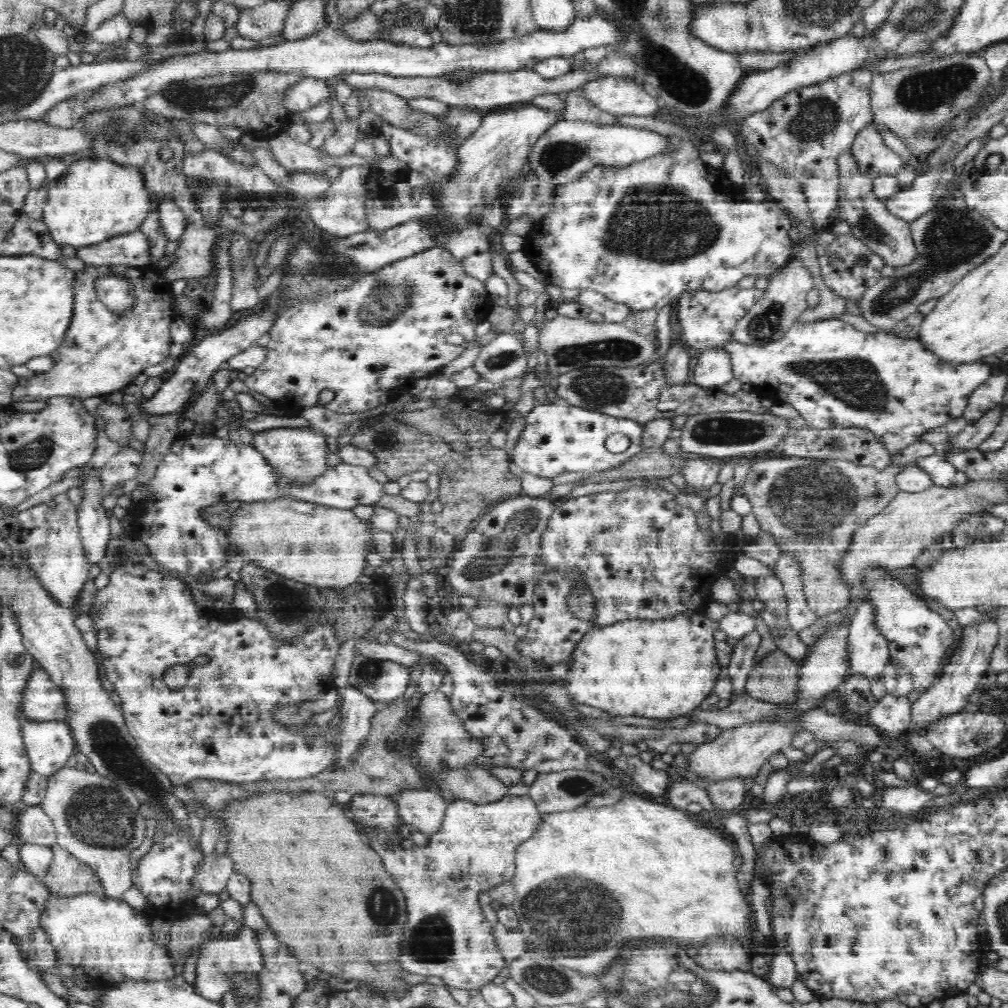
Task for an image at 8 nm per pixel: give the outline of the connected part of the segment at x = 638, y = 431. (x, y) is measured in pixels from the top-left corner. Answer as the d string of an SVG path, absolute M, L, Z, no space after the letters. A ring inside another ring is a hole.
M564 400L556 404L536 405L526 417L526 428L521 433L511 462L526 473L552 478L562 473L594 473L618 467L631 456L641 452L643 427L633 420L610 417L606 414L573 406ZM620 433L630 439L630 447L620 454L606 449L606 440Z

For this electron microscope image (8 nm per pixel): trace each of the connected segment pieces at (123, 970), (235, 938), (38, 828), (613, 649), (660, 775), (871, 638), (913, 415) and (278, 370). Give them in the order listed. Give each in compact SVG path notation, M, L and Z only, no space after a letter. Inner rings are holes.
M88 894L78 898L52 898L42 914L41 926L52 938L56 949L57 966L99 968L116 979L172 978L174 967L165 948L151 941L151 926L142 914L125 902L104 900Z
M247 927L227 937L222 935L219 941L212 941L202 946L196 968L193 989L204 999L222 1004L222 996L230 992L231 982L238 975L256 973L262 966L260 950L257 949L257 938Z
M31 806L24 812L18 813L17 823L24 844L51 849L58 845L55 826L39 806Z
M696 616L688 620L688 617L678 617L670 621L624 621L618 625L596 628L576 647L575 660L572 661L571 669L567 675L567 683L564 688L566 695L575 699L578 703L587 704L608 712L611 716L644 716L644 718L656 718L656 720L669 721L672 718L688 716L694 709L701 706L714 691L714 683L718 674L720 674L720 664L716 657L716 639L715 634L718 630L718 621L714 621L708 616Z
M620 755L609 763L624 776L630 776L644 792L655 796L664 795L664 790L670 784L671 779L665 771L654 769L650 763L642 761L638 755Z
M867 598L863 599L857 613L848 625L844 648L848 664L848 674L862 676L869 684L878 682L886 673L890 660L888 643L876 629L872 628Z
M830 319L829 321L814 321L812 323L794 323L794 326L786 333L784 338L776 342L770 342L766 346L750 346L742 345L734 341L727 346L727 352L731 356L732 378L742 382L742 384L751 384L754 389L761 395L769 394L775 402L788 403L798 413L801 418L805 420L808 426L826 429L829 427L842 427L844 430L854 427L856 429L866 430L874 434L877 442L888 451L892 458L903 456L903 450L908 446L915 445L916 442L922 441L924 437L932 432L932 430L939 429L942 426L948 425L948 422L963 417L965 409L968 407L968 402L972 392L981 384L984 384L990 373L988 364L974 364L974 365L958 365L950 367L950 365L942 365L940 361L936 361L936 357L929 356L928 352L924 352L917 339L902 340L894 337L891 332L888 333L863 333L858 331L849 323L838 321L838 319Z
M434 247L426 250L424 254L415 254L414 256L387 264L384 268L365 273L363 280L355 286L354 289L348 289L346 293L340 293L331 300L326 300L323 304L306 304L302 309L288 309L273 321L272 328L269 330L270 340L267 344L268 354L266 362L263 362L256 370L245 378L246 386L258 393L266 396L274 404L274 410L282 417L298 416L304 408L320 406L320 394L324 390L332 390L334 399L328 404L324 404L326 410L338 414L358 414L360 412L370 412L376 408L387 406L390 402L396 400L399 394L408 393L419 378L431 376L434 373L441 372L453 360L456 360L466 350L466 347L474 342L477 337L474 332L476 325L485 320L487 314L492 309L489 304L492 296L488 294L485 286L480 281L468 276L463 264L446 247ZM449 334L461 334L464 341L460 345L450 344L446 341Z

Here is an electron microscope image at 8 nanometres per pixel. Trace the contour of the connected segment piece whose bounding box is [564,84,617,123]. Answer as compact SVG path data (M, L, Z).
M585 84L567 91L565 100L566 118L568 120L584 120L596 123L614 123L617 115L602 110L585 95Z

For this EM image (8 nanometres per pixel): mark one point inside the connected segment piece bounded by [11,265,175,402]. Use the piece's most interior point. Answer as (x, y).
(111, 347)

